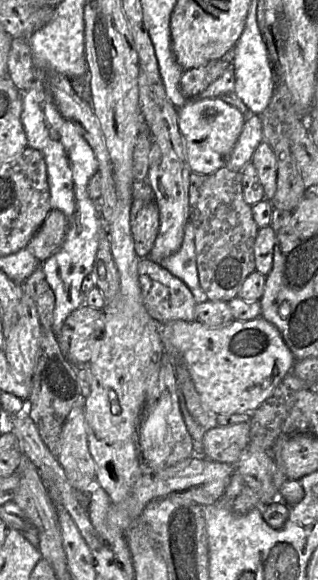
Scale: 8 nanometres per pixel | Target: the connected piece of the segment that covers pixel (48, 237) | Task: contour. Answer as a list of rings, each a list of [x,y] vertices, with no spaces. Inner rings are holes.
[[[51,209],[44,223],[26,246],[27,249],[43,263],[62,246],[68,230],[65,214]]]

